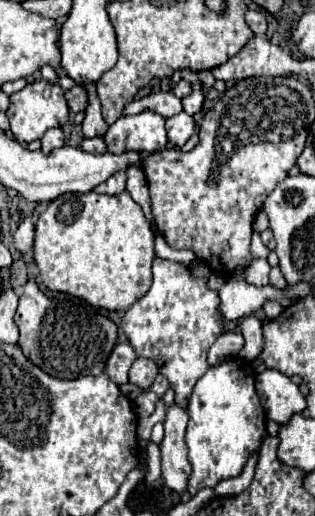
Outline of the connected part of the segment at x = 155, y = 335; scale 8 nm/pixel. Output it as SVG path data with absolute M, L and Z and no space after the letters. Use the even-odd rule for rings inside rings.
M156 258L152 264L152 286L136 300L122 318L122 330L138 356L152 358L160 374L170 380L176 392L176 404L186 406L194 384L208 370L208 348L222 334L222 318L218 314L220 298L206 288L206 278L192 278L184 264Z

